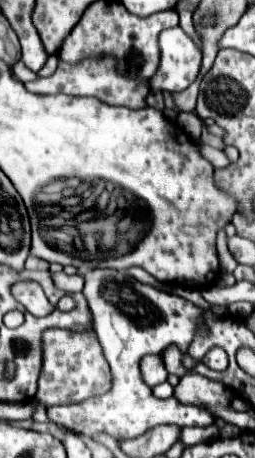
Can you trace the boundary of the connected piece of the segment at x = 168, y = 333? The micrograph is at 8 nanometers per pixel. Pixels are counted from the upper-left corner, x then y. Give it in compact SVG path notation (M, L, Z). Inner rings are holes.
M95 268L85 272L83 278L85 278L83 296L93 314L95 332L99 336L103 354L113 372L113 388L103 396L79 404L51 406L47 408L47 418L83 436L95 436L99 432L107 432L113 438L137 438L159 424L211 426L215 418L209 412L203 412L203 408L191 408L179 404L179 400L175 398L165 398L165 400L155 398L139 372L139 360L145 354L163 352L171 344L179 346L181 352L185 352L195 334L203 334L197 332L203 310L181 296L159 292L157 288L141 284L129 274L119 270Z

